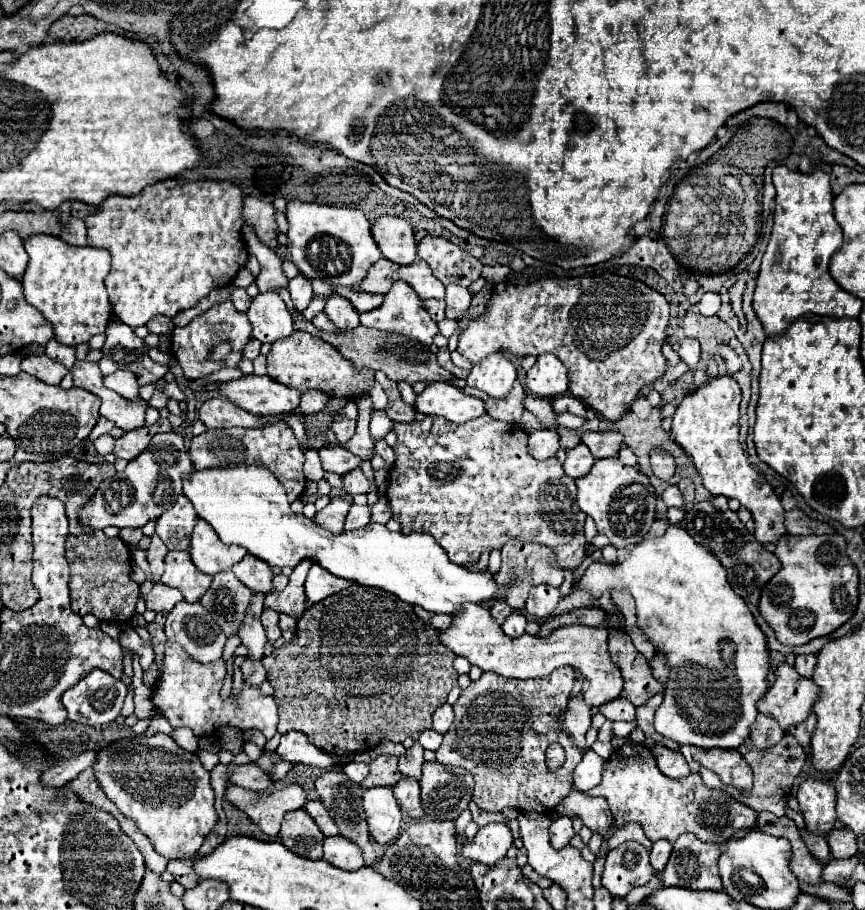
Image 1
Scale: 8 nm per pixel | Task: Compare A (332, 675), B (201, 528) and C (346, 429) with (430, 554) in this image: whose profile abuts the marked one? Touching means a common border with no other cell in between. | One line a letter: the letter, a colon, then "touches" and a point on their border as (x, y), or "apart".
A: touches (385, 591)
B: touches (219, 538)
C: apart

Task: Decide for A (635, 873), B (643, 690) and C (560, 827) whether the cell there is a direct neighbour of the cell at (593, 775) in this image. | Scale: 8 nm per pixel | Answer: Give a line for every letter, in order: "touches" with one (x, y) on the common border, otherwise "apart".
A: apart
B: apart
C: apart

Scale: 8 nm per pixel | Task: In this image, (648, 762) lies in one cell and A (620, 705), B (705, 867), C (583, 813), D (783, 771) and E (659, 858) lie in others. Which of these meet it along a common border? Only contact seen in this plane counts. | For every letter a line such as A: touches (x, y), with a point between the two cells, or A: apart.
A: apart
B: touches (696, 838)
C: touches (607, 806)
D: touches (741, 802)
E: touches (663, 839)

